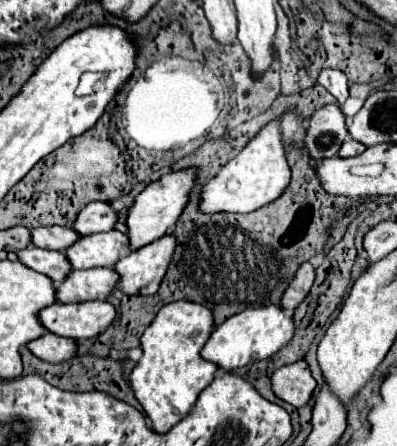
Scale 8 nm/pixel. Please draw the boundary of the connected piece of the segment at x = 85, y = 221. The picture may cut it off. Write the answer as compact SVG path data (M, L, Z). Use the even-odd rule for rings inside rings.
M90 202L86 208L80 210L74 230L80 236L96 234L96 232L108 232L116 226L118 212L108 202Z

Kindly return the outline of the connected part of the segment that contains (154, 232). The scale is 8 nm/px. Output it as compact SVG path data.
M190 166L190 168L184 168L184 170L178 170L178 172L170 172L166 176L162 176L160 180L148 184L134 200L130 212L128 212L128 230L130 230L130 248L136 250L136 248L142 248L146 244L150 244L152 240L164 236L180 218L184 206L188 204L190 200L190 192L198 180L198 172L200 168L196 166Z

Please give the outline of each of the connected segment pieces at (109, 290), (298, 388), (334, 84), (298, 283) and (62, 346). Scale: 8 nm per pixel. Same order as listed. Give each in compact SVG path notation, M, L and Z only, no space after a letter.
M110 268L72 270L68 280L58 286L58 300L78 304L86 300L106 300L116 294L120 276Z
M304 360L282 366L272 374L272 390L274 394L290 402L294 408L304 406L316 388L316 380Z
M322 68L318 74L318 84L322 84L340 104L348 98L348 78L338 68Z
M302 264L300 272L296 274L296 280L292 280L292 286L288 286L288 290L282 296L282 308L286 312L294 312L298 308L298 304L308 296L314 280L316 280L314 266L312 264Z
M44 334L36 340L32 340L32 344L28 344L30 352L34 356L38 356L40 360L58 364L58 362L66 362L72 360L78 352L78 344L76 340L68 340L68 338L60 338L56 334Z

